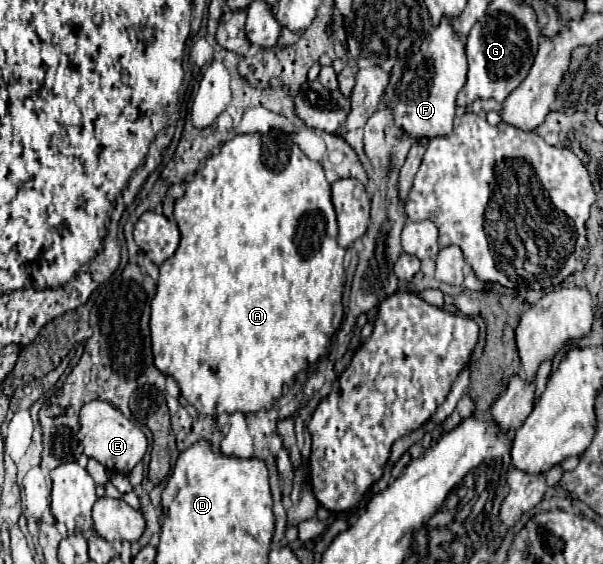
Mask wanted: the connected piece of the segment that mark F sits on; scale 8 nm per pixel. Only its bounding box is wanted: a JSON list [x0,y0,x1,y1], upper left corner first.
[382,19,466,141]

